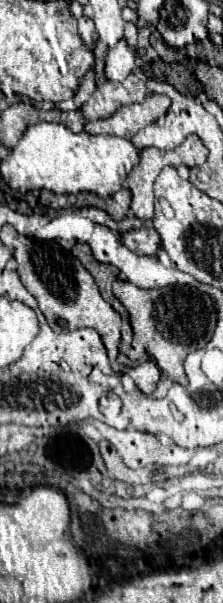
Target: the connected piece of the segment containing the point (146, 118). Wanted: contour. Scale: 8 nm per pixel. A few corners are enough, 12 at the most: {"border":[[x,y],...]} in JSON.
{"border":[[148,95],[108,119],[86,123],[90,135],[132,139],[166,115],[170,99]]}

